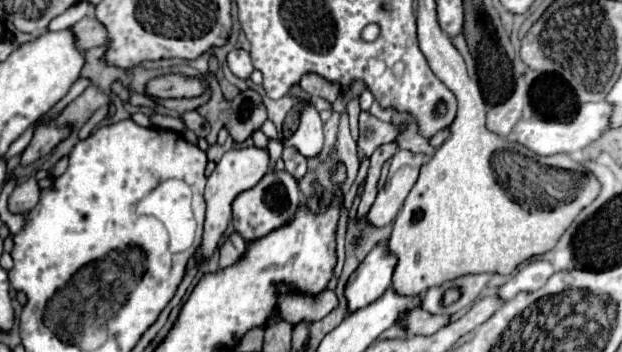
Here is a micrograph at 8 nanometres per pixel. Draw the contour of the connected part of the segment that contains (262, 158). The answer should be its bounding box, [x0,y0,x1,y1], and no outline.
[195,146,269,262]

